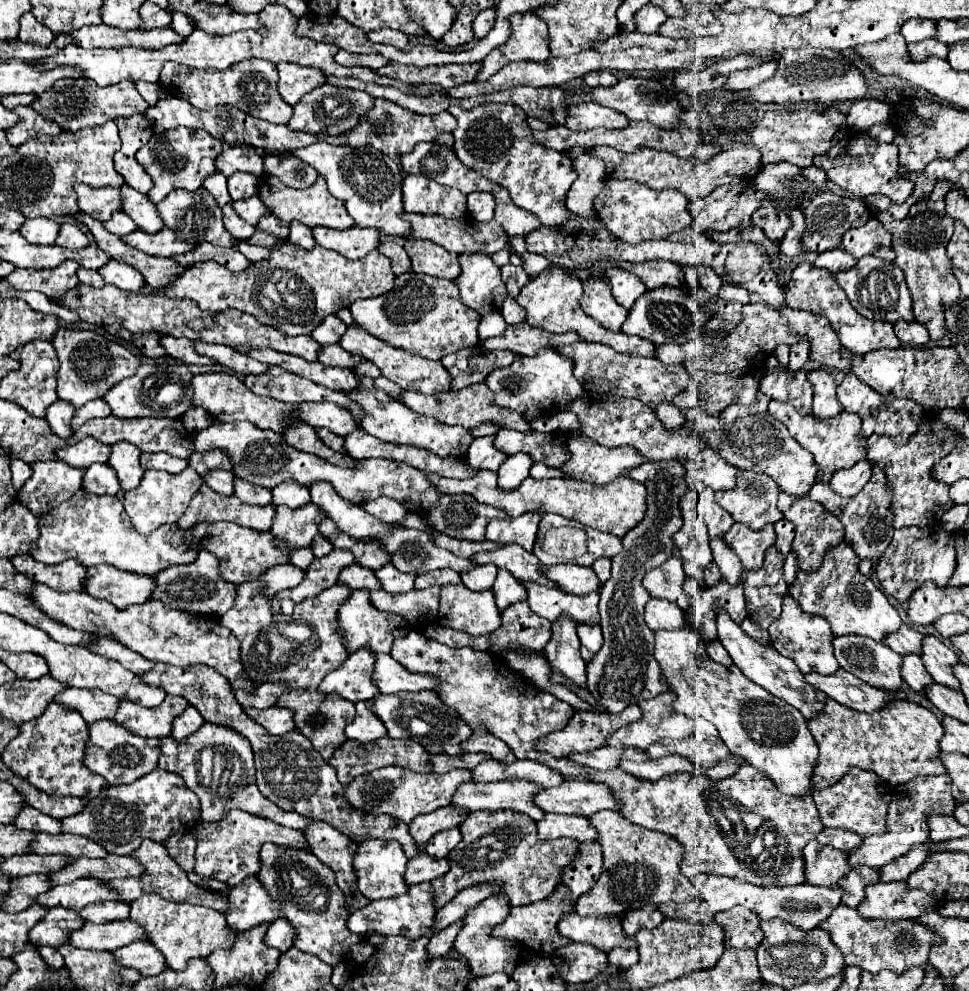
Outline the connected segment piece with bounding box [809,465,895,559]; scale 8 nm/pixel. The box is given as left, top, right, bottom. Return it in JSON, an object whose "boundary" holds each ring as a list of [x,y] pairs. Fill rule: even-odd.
{"boundary":[[[873,465],[873,477],[861,489],[861,493],[857,493],[855,497],[841,497],[837,493],[833,493],[829,489],[829,485],[825,485],[825,483],[815,483],[809,491],[809,497],[819,501],[831,513],[839,515],[839,519],[845,525],[845,543],[851,545],[851,549],[861,559],[879,559],[883,555],[885,547],[891,543],[895,529],[893,529],[893,513],[889,511],[891,491],[885,485],[885,475],[883,475],[881,467]]]}

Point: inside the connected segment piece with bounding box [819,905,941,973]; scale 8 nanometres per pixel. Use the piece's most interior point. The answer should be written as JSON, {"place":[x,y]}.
{"place":[878,944]}

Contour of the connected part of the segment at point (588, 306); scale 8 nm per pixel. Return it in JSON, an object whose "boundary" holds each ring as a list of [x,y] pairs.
{"boundary":[[[591,279],[591,281],[583,283],[583,289],[585,289],[585,293],[583,293],[581,309],[589,317],[599,321],[605,329],[621,331],[621,325],[625,323],[629,311],[615,301],[609,283]]]}

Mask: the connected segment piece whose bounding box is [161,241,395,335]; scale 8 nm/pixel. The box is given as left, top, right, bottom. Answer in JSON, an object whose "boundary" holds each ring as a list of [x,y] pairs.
{"boundary":[[[285,241],[269,259],[253,263],[241,273],[231,273],[215,261],[195,263],[173,287],[165,287],[161,293],[177,299],[187,297],[203,311],[225,311],[233,307],[285,335],[305,335],[311,333],[321,319],[337,313],[341,307],[349,307],[357,299],[377,297],[391,291],[393,281],[395,275],[391,263],[377,249],[363,259],[351,261],[321,245],[305,251]]]}

